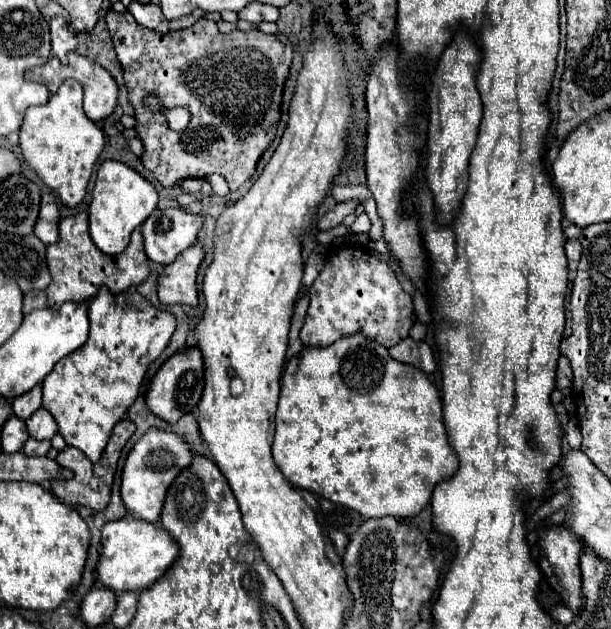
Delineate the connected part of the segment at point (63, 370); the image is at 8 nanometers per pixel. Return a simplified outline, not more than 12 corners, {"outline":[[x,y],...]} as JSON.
{"outline":[[134,289],[90,301],[86,345],[42,383],[96,463],[176,319]]}

